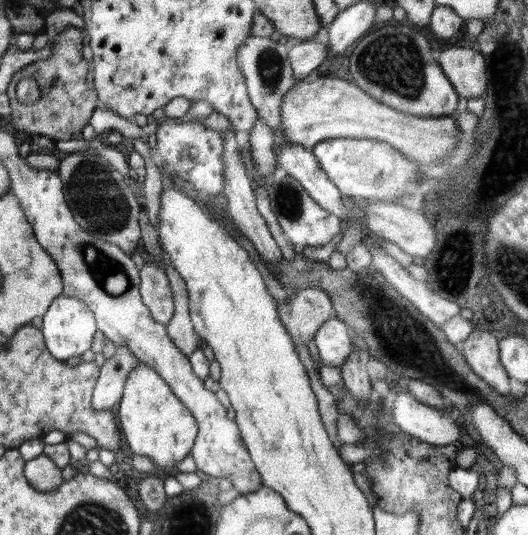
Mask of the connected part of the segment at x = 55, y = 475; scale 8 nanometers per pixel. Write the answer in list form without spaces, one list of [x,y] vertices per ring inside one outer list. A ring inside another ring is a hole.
[[[43,454],[24,463],[24,476],[26,476],[28,484],[40,492],[53,491],[64,481],[62,469]]]

